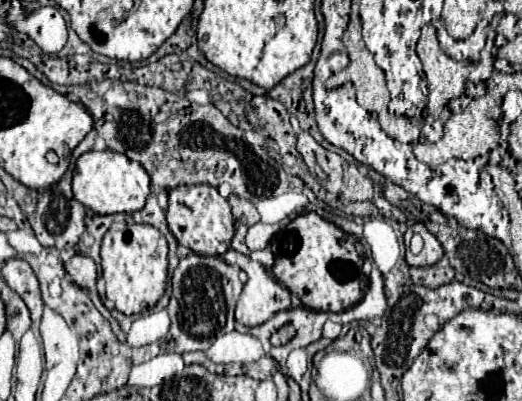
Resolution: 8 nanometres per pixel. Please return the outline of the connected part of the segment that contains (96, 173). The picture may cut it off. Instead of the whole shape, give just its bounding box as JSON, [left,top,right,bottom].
[72,149,150,213]

